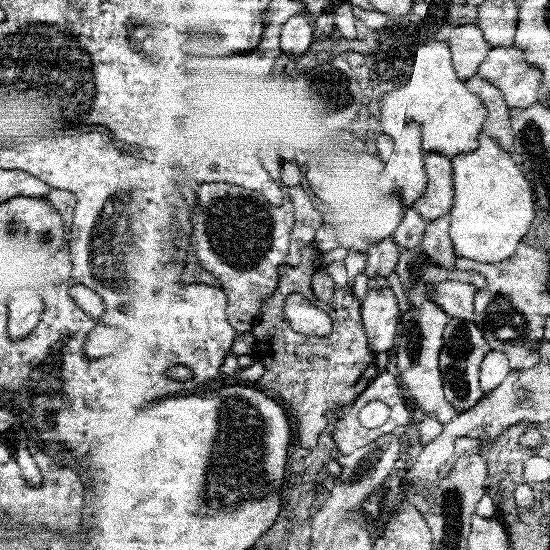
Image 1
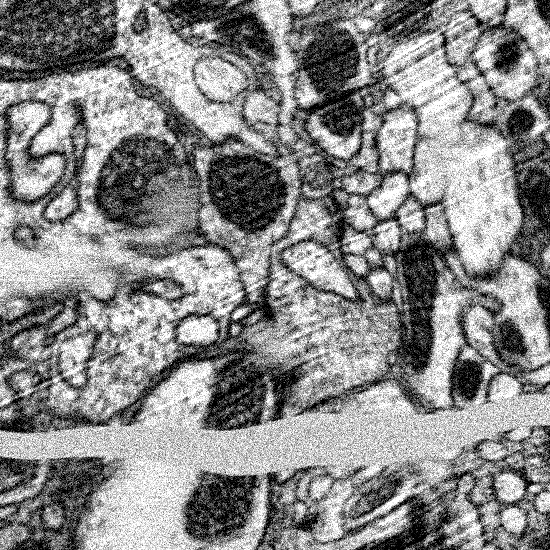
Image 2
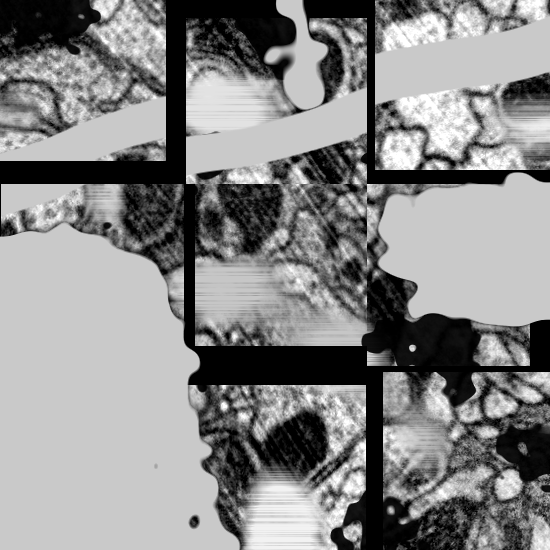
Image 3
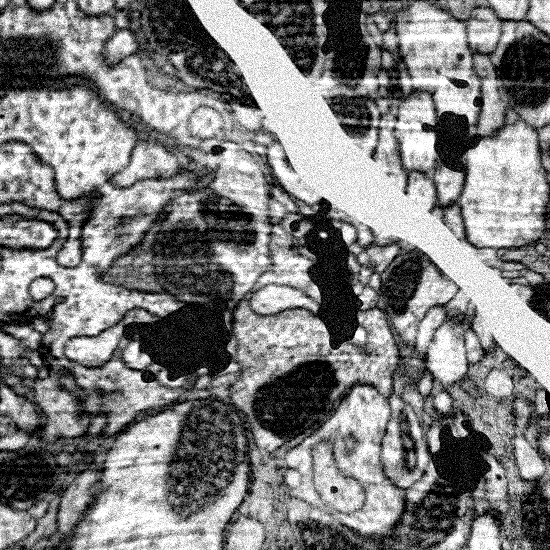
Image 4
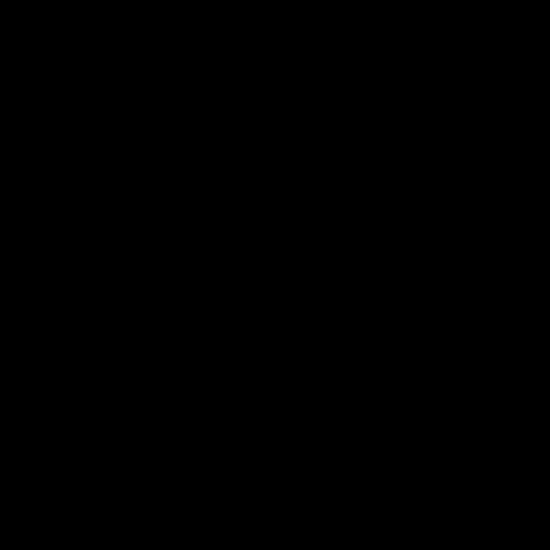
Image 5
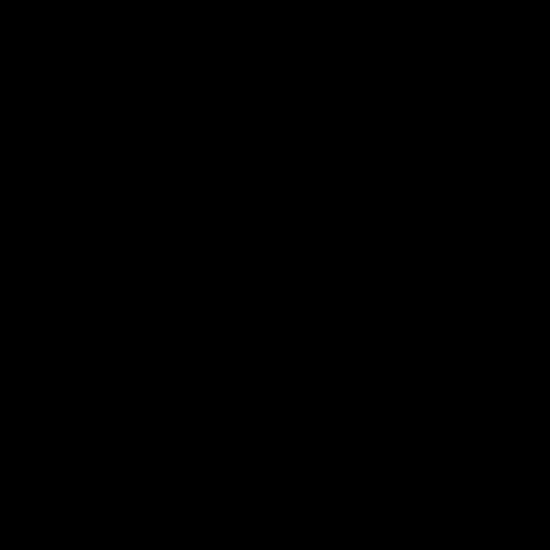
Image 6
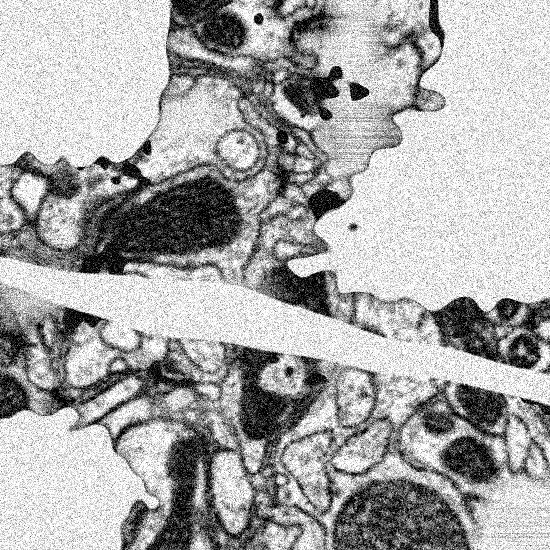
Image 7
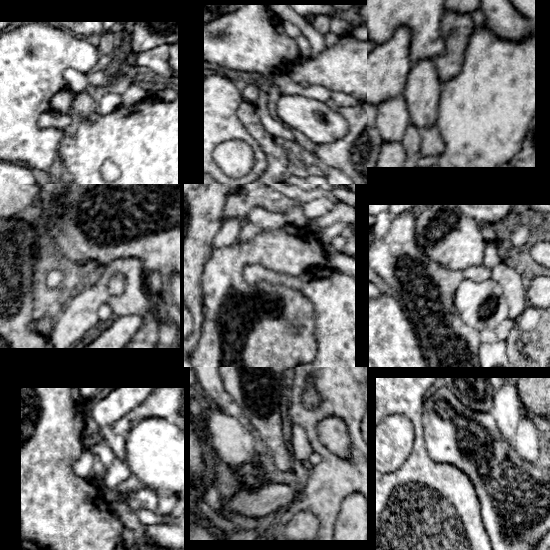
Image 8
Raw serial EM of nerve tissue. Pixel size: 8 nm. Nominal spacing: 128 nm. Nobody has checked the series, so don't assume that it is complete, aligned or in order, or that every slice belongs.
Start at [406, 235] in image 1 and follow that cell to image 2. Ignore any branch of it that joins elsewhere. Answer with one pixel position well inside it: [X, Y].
[412, 217]

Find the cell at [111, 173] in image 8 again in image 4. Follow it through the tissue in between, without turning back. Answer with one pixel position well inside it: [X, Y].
[16, 175]

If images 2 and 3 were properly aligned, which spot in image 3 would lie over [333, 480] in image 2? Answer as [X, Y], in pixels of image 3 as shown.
[341, 490]

